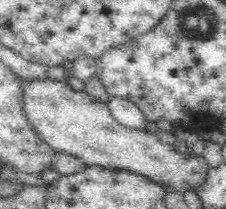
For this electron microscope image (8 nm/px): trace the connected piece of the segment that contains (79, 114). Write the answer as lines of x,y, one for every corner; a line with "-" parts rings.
33,78
21,81
24,85
24,115
37,136
55,152
77,157
87,166
101,166
129,170
172,187
178,193
186,189
200,189
207,177
208,163
202,155
179,156
171,146
157,140
155,134
145,130
130,129
116,122
106,103
96,100
85,91
74,91
66,80

